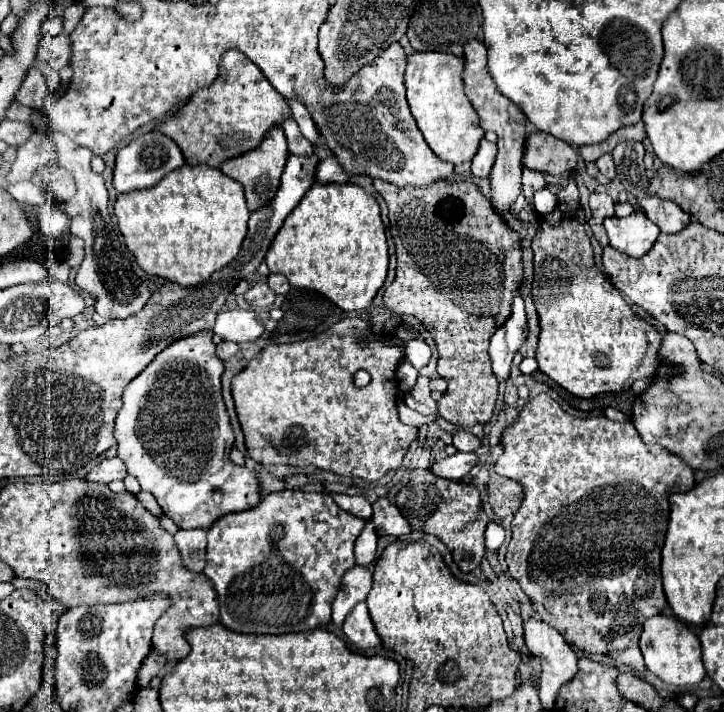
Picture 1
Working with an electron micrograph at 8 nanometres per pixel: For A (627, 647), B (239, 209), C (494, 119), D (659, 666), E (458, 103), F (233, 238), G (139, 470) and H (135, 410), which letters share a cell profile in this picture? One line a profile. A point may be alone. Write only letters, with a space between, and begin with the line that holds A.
A
B F
C
D
E
G H

